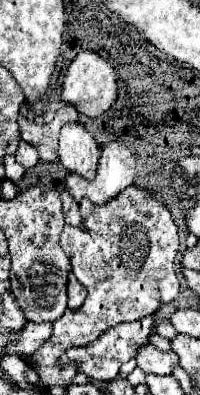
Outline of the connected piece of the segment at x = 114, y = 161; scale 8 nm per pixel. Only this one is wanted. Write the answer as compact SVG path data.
M110 142L102 148L98 172L92 182L80 180L76 174L64 176L64 186L72 192L72 198L80 202L88 198L94 204L104 204L106 200L120 194L126 186L136 180L136 160L132 152L120 142Z

